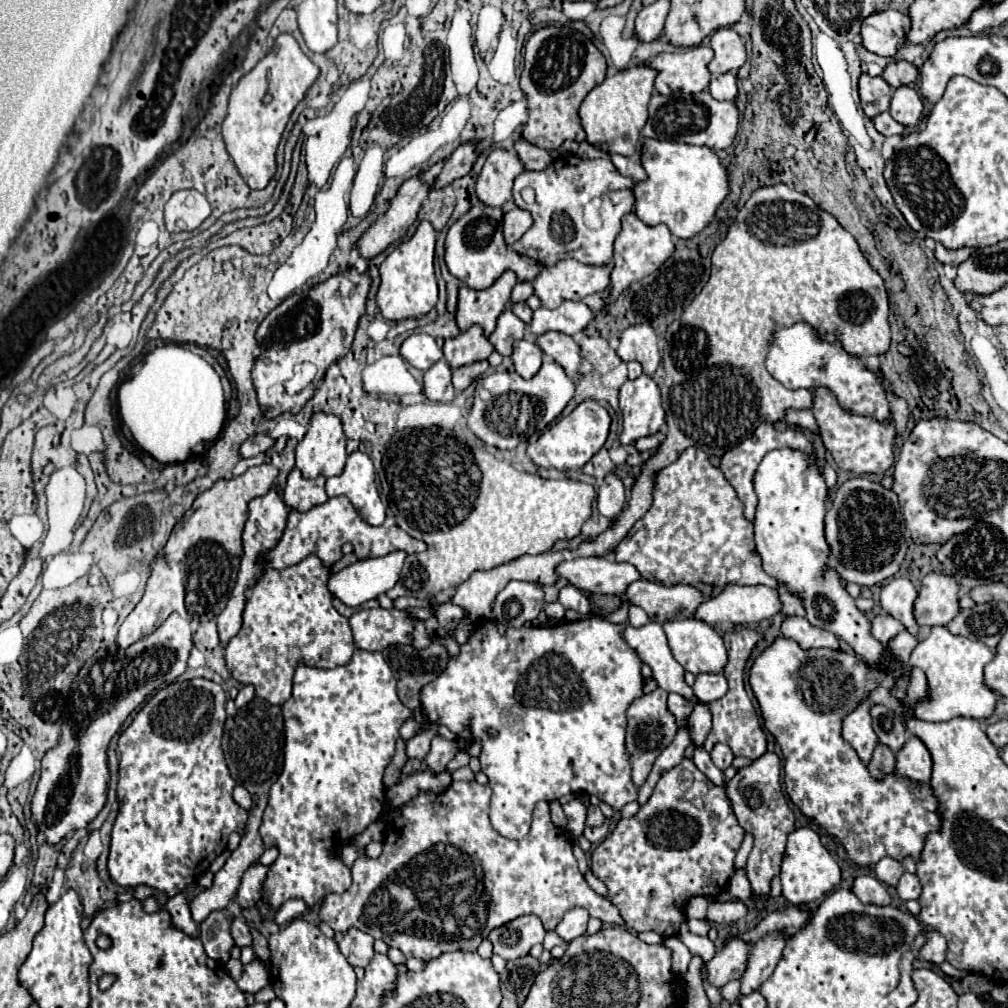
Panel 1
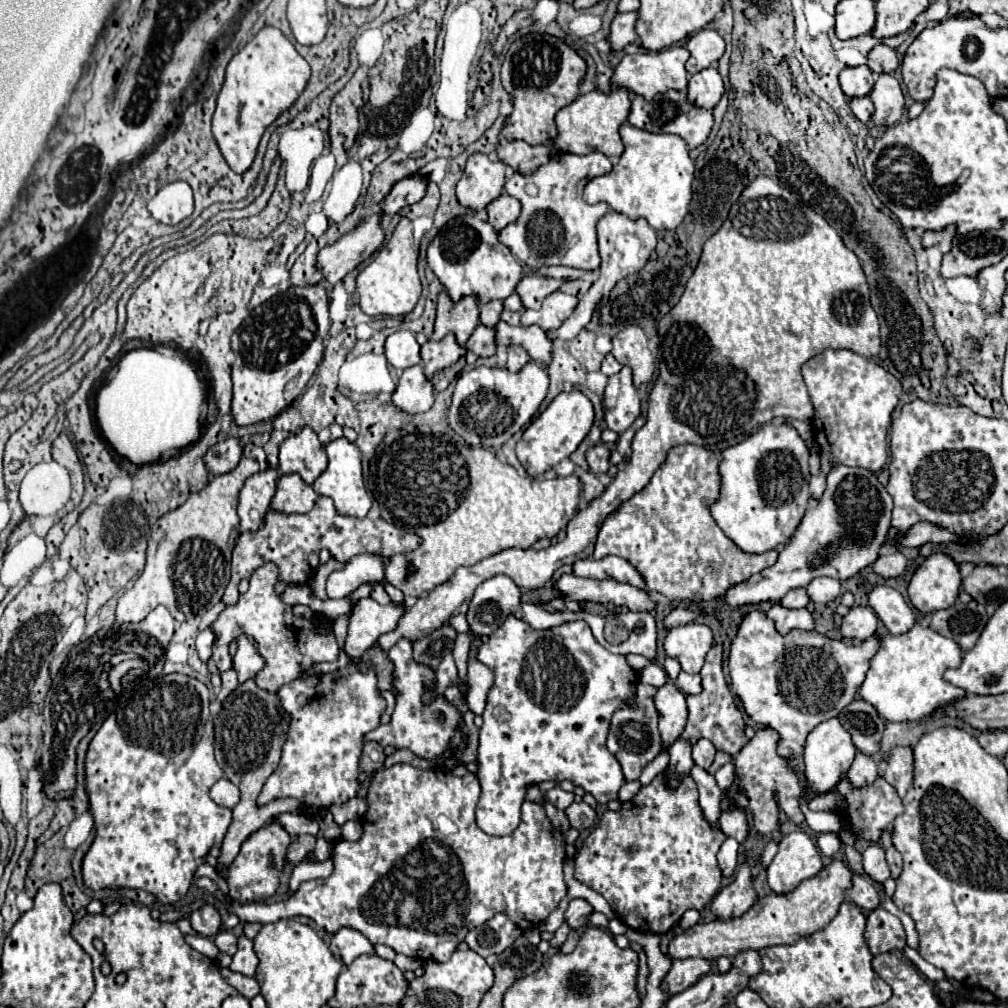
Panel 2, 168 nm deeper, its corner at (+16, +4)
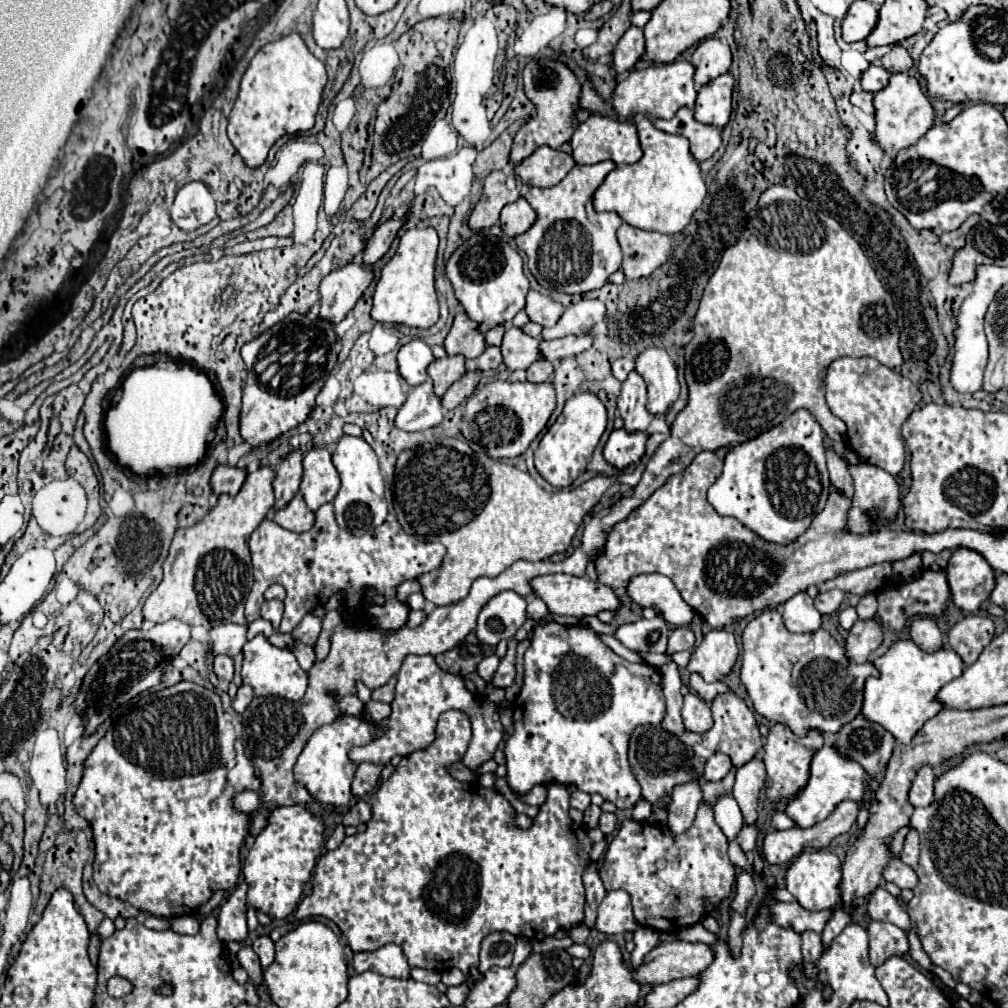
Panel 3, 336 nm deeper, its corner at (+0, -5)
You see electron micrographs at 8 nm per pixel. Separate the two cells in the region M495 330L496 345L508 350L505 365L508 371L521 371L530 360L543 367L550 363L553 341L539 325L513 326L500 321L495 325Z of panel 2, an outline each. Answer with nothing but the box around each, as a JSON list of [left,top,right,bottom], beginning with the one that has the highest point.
[[495,321,552,366],[505,345,531,372]]

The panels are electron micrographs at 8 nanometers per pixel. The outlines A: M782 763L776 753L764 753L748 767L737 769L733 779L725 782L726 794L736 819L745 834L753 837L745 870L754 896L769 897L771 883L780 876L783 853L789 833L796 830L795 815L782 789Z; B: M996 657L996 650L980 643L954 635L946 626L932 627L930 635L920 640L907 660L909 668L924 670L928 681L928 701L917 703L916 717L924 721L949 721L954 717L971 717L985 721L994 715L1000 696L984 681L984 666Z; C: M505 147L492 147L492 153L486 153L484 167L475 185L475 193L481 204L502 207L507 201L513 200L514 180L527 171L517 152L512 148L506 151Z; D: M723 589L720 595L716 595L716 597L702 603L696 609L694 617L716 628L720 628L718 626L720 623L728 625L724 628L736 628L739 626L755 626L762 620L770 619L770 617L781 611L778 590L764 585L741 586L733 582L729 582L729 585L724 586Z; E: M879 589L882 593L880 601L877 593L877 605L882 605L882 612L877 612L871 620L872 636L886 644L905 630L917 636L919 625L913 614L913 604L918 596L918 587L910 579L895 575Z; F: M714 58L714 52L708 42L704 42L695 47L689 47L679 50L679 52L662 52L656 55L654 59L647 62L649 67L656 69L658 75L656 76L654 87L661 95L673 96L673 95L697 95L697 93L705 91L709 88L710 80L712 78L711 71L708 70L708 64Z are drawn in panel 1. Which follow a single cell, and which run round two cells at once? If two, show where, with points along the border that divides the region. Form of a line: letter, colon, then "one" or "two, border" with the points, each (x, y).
A: one
B: one
C: one
D: one
E: two, border (881, 612), (893, 616), (905, 629)
F: one

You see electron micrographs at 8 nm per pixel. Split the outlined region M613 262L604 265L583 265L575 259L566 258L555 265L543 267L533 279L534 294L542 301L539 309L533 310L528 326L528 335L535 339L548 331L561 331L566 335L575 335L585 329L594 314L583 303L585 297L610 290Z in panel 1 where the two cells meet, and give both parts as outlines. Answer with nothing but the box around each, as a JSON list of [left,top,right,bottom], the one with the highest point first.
[[533,258,613,309],[528,301,593,339]]

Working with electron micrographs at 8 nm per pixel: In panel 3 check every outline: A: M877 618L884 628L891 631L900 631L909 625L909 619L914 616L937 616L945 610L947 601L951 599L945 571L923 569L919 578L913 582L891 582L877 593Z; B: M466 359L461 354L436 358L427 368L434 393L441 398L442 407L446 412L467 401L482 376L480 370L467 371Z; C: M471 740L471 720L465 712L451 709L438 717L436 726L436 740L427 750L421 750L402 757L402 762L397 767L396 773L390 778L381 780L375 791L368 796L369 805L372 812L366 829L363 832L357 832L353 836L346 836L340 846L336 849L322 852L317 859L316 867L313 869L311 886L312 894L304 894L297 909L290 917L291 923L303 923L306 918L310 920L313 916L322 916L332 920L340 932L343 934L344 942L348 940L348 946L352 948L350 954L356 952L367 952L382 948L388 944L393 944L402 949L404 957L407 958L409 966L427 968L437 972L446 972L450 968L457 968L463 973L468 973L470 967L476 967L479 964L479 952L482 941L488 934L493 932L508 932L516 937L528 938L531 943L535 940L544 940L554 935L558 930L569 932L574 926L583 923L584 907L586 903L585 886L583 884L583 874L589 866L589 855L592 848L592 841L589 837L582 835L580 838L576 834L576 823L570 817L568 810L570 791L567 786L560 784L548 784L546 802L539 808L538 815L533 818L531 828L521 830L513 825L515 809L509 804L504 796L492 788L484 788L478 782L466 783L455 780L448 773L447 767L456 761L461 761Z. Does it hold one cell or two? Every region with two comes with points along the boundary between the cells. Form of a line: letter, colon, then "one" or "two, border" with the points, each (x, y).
A: one
B: two, border (467, 371), (441, 396), (441, 399)
C: one

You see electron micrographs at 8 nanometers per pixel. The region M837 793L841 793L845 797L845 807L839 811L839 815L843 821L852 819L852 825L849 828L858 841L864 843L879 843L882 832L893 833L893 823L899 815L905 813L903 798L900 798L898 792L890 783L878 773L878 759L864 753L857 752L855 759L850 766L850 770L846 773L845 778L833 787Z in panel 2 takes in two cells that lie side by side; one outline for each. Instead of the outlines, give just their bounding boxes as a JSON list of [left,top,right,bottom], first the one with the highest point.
[[845,752,878,789],[833,776,905,843]]

